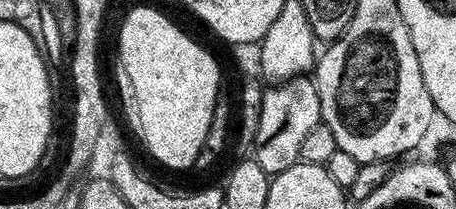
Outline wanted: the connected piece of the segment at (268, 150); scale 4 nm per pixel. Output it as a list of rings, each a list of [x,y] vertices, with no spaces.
[[[311,78],[285,79],[269,86],[260,106],[258,129],[250,148],[251,158],[262,165],[270,177],[282,173],[282,169],[290,169],[290,165],[300,162],[300,150],[306,133],[321,122],[316,84]]]

